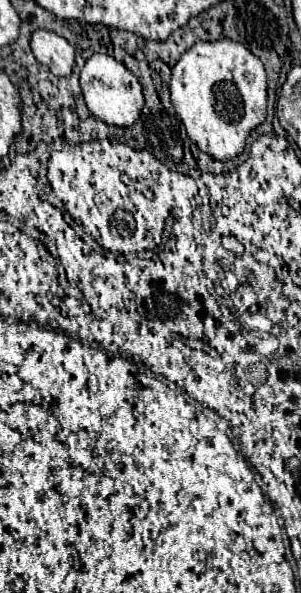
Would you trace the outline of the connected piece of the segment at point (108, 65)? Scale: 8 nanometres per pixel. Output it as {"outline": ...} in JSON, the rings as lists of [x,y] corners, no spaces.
{"outline":[[[94,53],[82,73],[80,73],[80,87],[82,95],[86,101],[86,107],[94,117],[108,125],[116,127],[130,127],[138,117],[144,107],[144,97],[142,97],[142,85],[138,83],[136,75],[124,67],[124,63],[116,61],[112,55],[104,53]]]}

